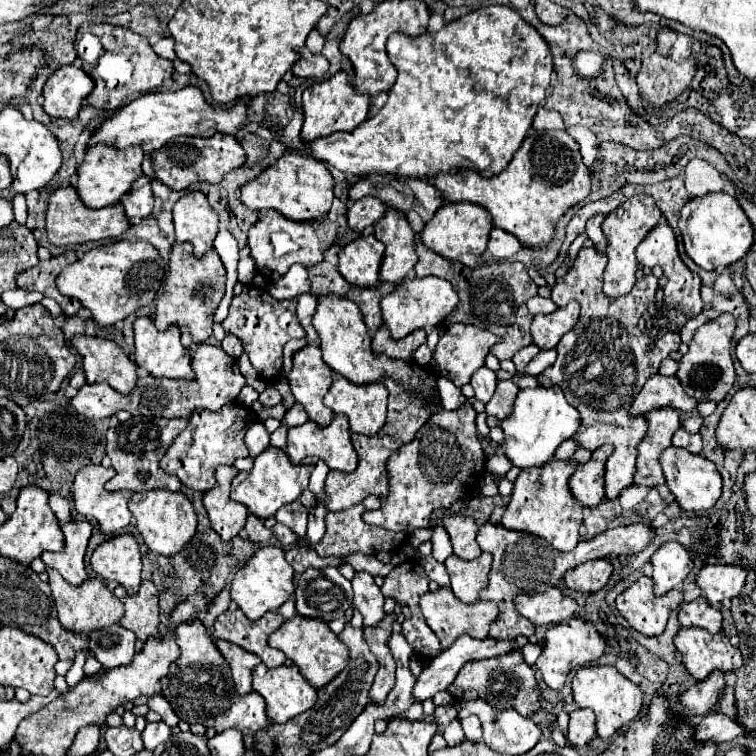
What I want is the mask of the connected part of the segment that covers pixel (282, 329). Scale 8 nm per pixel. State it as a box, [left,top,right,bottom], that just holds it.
[222,284,306,382]

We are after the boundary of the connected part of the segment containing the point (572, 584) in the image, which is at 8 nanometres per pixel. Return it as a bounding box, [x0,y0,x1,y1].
[564,560,612,594]

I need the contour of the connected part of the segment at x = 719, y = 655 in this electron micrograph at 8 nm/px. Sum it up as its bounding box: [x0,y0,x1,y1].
[674,630,742,680]

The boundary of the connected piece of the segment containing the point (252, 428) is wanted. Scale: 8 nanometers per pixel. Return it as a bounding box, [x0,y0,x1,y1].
[244,422,270,458]

